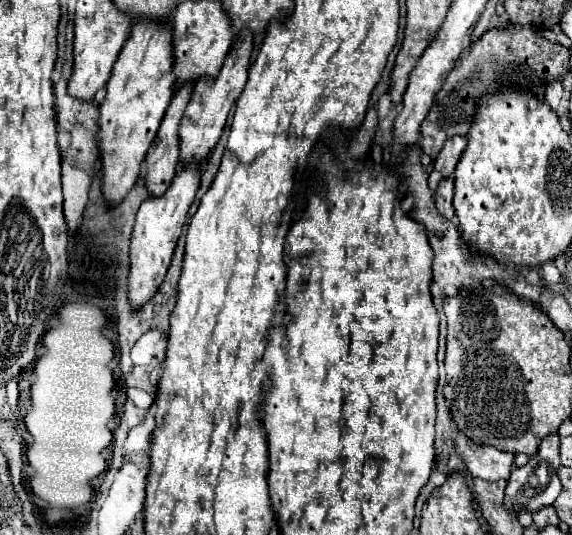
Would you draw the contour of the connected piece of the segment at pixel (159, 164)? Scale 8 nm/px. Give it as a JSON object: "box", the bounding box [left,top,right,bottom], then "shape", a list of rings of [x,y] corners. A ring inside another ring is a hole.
{"box":[144,87,192,197],"shape":[[[182,87],[170,101],[170,107],[162,119],[160,131],[148,149],[144,179],[146,187],[150,187],[150,197],[160,197],[170,187],[170,181],[176,175],[180,145],[178,145],[178,127],[184,115],[184,109],[190,101],[192,87]]]}

